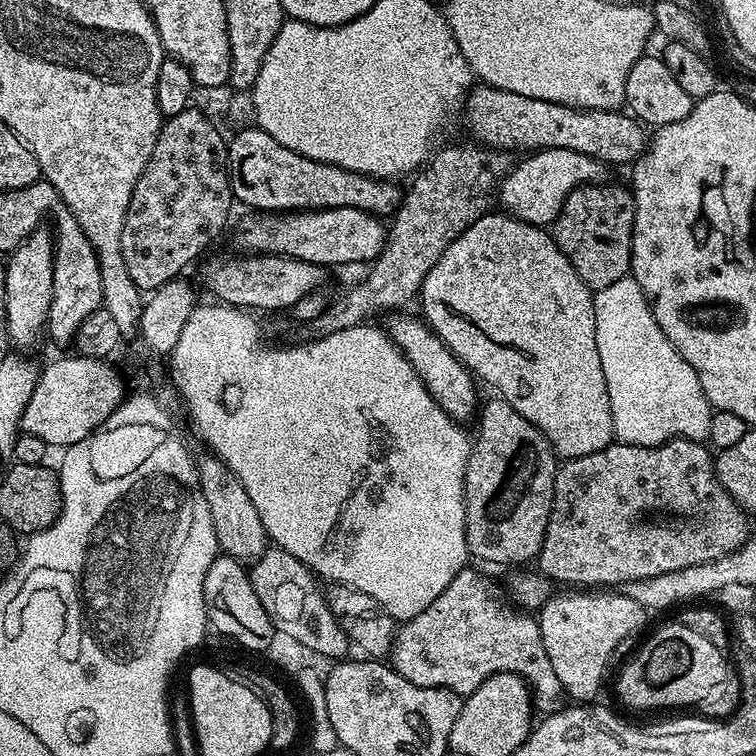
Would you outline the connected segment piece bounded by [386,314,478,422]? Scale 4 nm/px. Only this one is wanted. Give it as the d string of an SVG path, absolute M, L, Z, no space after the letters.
M392 314L387 317L388 337L400 347L410 366L414 366L418 378L422 378L426 390L430 390L434 402L438 402L438 406L442 406L442 410L446 410L446 414L450 414L452 420L465 422L464 420L470 419L471 416L473 419L478 412L478 399L476 400L478 384L472 373L468 371L468 367L444 345L442 338L432 333L432 329L419 315L400 315L404 314Z

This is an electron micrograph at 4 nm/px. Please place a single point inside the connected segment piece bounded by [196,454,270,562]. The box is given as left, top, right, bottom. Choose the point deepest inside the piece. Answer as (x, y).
(239, 533)

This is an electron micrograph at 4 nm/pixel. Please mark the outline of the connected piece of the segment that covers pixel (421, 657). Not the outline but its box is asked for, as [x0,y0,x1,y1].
[390,566,566,714]

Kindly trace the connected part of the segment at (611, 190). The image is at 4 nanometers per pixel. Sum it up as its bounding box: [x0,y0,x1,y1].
[550,182,636,290]

